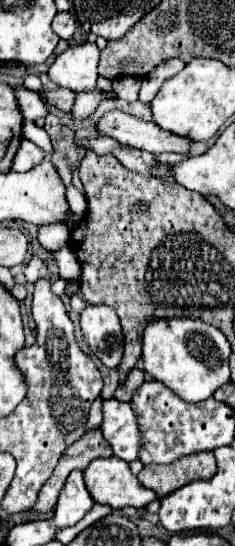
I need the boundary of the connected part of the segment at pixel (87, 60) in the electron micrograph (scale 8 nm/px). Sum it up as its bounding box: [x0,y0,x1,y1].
[48,42,100,92]

